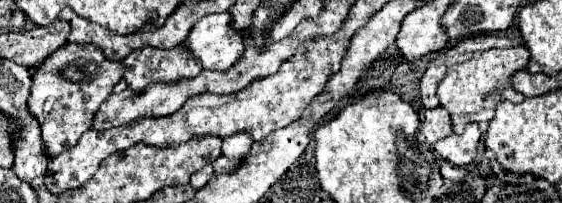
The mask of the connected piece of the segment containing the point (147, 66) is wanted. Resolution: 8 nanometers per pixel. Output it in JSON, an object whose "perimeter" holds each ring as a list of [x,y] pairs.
{"perimeter":[[[144,47],[134,53],[130,53],[124,61],[124,79],[132,91],[144,91],[152,83],[176,83],[184,77],[196,77],[202,69],[198,69],[198,61],[190,61],[190,57],[182,57],[178,49],[156,49],[156,47]]]}

